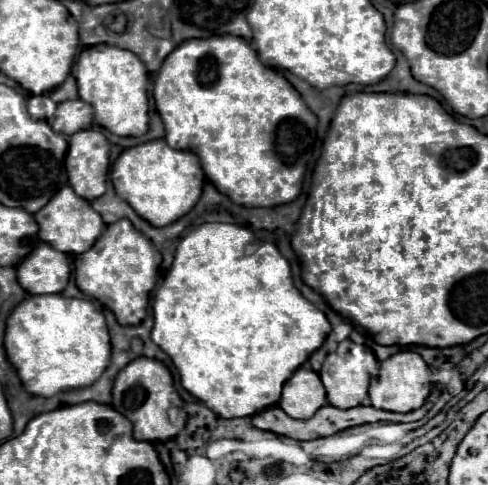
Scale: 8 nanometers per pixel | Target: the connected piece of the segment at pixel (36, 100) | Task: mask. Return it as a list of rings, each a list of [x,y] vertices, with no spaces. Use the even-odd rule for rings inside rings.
[[[46,95],[30,96],[27,99],[27,111],[34,120],[49,119],[54,116],[57,104]]]

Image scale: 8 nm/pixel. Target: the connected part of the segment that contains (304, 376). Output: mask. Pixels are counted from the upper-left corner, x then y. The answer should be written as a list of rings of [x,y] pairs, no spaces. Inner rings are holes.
[[[308,366],[298,368],[292,378],[284,384],[280,408],[298,420],[312,418],[312,414],[326,404],[326,390],[318,372]]]

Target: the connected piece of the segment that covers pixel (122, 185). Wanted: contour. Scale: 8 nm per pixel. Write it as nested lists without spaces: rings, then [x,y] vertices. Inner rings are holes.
[[[164,140],[144,142],[124,150],[114,162],[110,178],[116,194],[126,200],[140,218],[148,220],[156,228],[168,226],[188,214],[196,206],[206,180],[194,152],[174,150]]]

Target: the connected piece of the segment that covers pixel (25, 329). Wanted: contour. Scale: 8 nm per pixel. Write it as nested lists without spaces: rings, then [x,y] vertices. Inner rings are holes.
[[[42,294],[24,298],[6,322],[4,348],[26,392],[42,398],[94,384],[110,364],[110,334],[102,310],[84,298]]]

